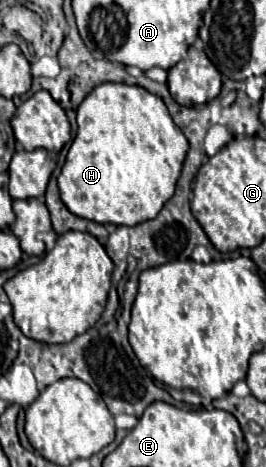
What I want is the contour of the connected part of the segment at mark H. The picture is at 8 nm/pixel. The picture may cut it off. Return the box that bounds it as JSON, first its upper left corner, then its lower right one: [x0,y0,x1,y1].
[57,83,189,227]

